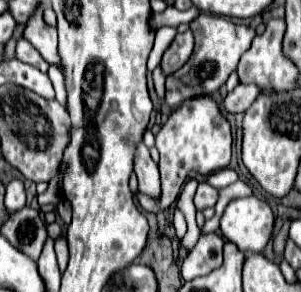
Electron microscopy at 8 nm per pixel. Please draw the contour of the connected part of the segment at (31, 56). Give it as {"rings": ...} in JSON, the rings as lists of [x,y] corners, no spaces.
{"rings":[[[21,38],[17,42],[17,60],[27,62],[27,64],[35,64],[41,72],[47,72],[47,68],[49,68],[49,64],[41,58],[41,54],[25,38]]]}

